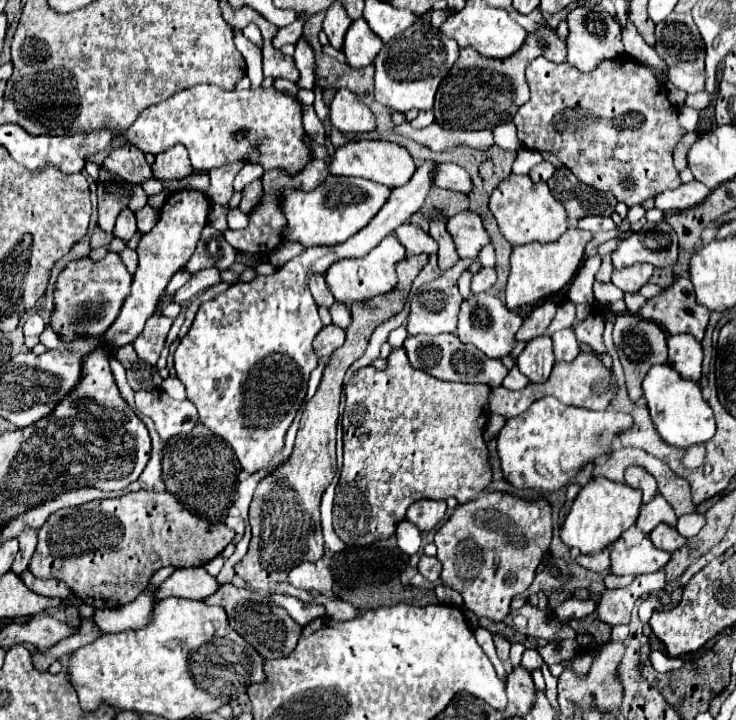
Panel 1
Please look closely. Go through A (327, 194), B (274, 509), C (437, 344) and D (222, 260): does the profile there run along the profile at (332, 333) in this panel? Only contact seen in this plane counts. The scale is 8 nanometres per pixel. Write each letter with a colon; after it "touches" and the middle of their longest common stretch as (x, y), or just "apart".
A: apart
B: touches (344, 340)
C: apart
D: apart

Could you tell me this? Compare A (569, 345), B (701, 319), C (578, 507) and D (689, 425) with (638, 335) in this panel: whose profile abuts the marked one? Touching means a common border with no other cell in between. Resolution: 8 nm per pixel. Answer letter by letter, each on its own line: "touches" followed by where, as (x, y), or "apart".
A: apart
B: touches (652, 322)
C: apart
D: touches (646, 373)

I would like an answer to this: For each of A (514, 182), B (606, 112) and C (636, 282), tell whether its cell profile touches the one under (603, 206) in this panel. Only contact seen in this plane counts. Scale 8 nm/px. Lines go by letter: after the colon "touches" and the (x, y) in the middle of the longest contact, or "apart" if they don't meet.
A: touches (558, 201)
B: touches (590, 185)
C: apart

